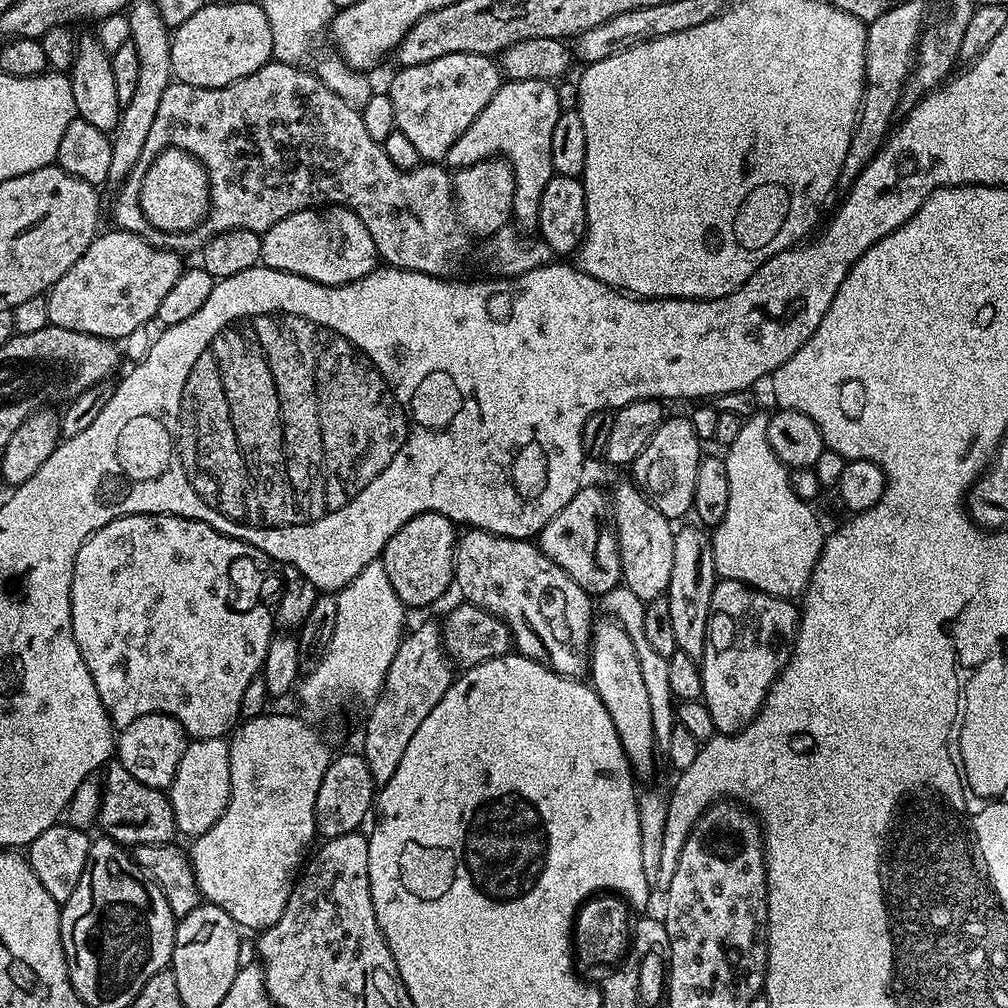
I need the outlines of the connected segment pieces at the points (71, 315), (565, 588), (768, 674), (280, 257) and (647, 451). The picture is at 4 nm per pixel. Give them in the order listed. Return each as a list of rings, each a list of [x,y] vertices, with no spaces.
[[[101,231],[94,237],[82,258],[48,289],[51,327],[120,342],[123,336],[132,336],[143,324],[156,320],[158,305],[180,277],[181,253],[166,247],[155,248],[138,234],[111,231]]]
[[[467,529],[457,539],[453,583],[467,603],[485,608],[487,612],[506,622],[515,651],[519,655],[546,665],[560,676],[580,678],[588,672],[594,623],[593,597],[584,592],[582,586],[578,586],[578,582],[574,582],[574,578],[570,578],[570,574],[562,570],[562,566],[550,562],[539,543],[495,536],[480,529]]]
[[[717,579],[706,622],[707,648],[698,661],[704,687],[702,702],[714,718],[717,733],[733,736],[756,719],[768,687],[788,665],[799,625],[800,613],[791,599],[771,596],[737,580]]]
[[[321,206],[298,210],[270,226],[270,230],[262,233],[260,238],[260,264],[265,268],[282,270],[290,274],[298,274],[302,278],[310,278],[310,282],[318,282],[326,286],[349,284],[358,278],[366,278],[378,267],[380,255],[374,246],[374,238],[370,238],[370,230],[366,230],[362,218],[354,214],[354,210],[339,206]]]
[[[669,415],[660,423],[658,430],[654,430],[654,438],[650,438],[650,442],[646,442],[642,454],[638,454],[638,458],[630,466],[630,472],[632,472],[633,476],[631,476],[631,479],[636,487],[643,491],[648,501],[668,520],[680,522],[679,520],[684,515],[689,515],[692,512],[694,478],[698,478],[698,466],[702,459],[700,448],[702,448],[702,441],[698,438],[691,419],[687,415]]]

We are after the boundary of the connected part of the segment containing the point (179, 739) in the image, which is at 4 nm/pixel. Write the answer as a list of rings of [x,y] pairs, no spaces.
[[[161,712],[142,715],[121,729],[117,735],[115,755],[134,778],[151,789],[165,791],[171,787],[177,774],[178,762],[188,745],[188,735],[178,721]]]

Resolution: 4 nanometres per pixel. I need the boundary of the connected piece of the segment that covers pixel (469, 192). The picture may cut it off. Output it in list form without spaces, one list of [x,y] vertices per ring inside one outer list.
[[[493,158],[474,162],[474,166],[455,169],[451,177],[452,196],[456,200],[456,217],[460,219],[465,232],[473,237],[485,238],[494,234],[500,227],[510,224],[516,183],[512,167],[509,166],[507,160]]]

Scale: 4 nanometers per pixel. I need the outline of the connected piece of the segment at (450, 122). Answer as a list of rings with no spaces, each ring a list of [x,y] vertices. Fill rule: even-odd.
[[[465,52],[400,68],[397,73],[386,85],[390,102],[394,102],[396,131],[406,134],[424,162],[440,162],[447,157],[450,146],[486,110],[486,102],[498,94],[502,83],[499,63],[492,56]]]

